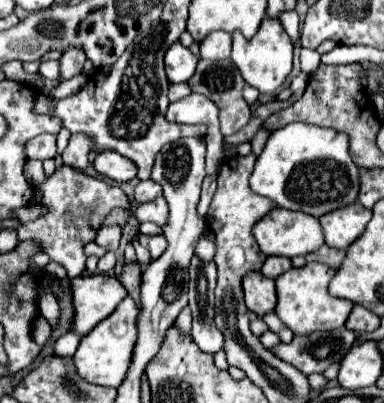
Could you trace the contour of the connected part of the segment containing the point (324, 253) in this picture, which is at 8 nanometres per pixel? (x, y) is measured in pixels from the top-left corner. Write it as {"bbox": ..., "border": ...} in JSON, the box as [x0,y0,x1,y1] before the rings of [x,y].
{"bbox":[304,244,346,270],"border":[[[324,244],[320,250],[316,250],[316,252],[312,252],[312,254],[306,254],[304,260],[306,260],[308,264],[310,264],[310,262],[322,262],[322,264],[326,264],[326,266],[330,266],[330,268],[336,270],[336,268],[340,268],[344,256],[346,256],[346,252],[340,252],[340,250],[336,250],[336,248],[328,248],[328,246]]]}

